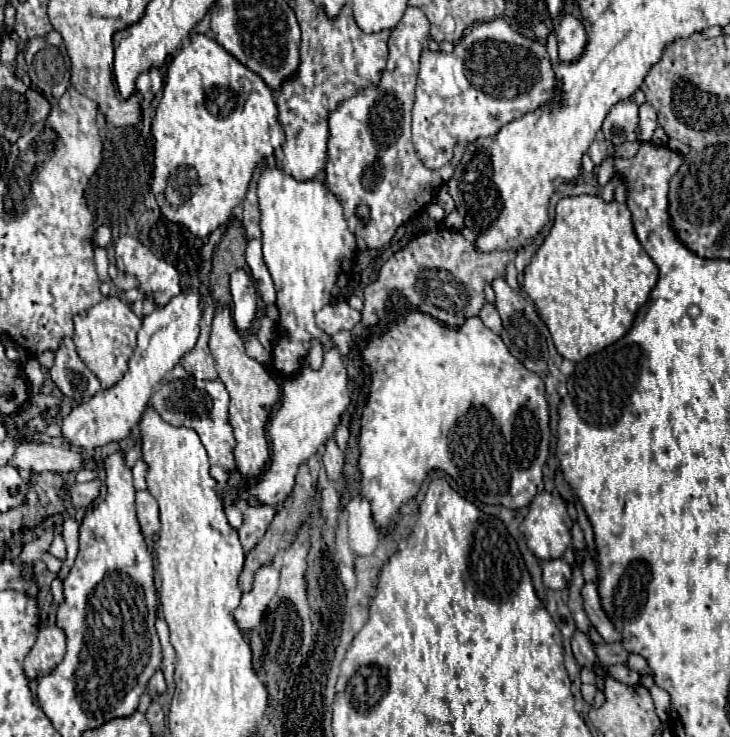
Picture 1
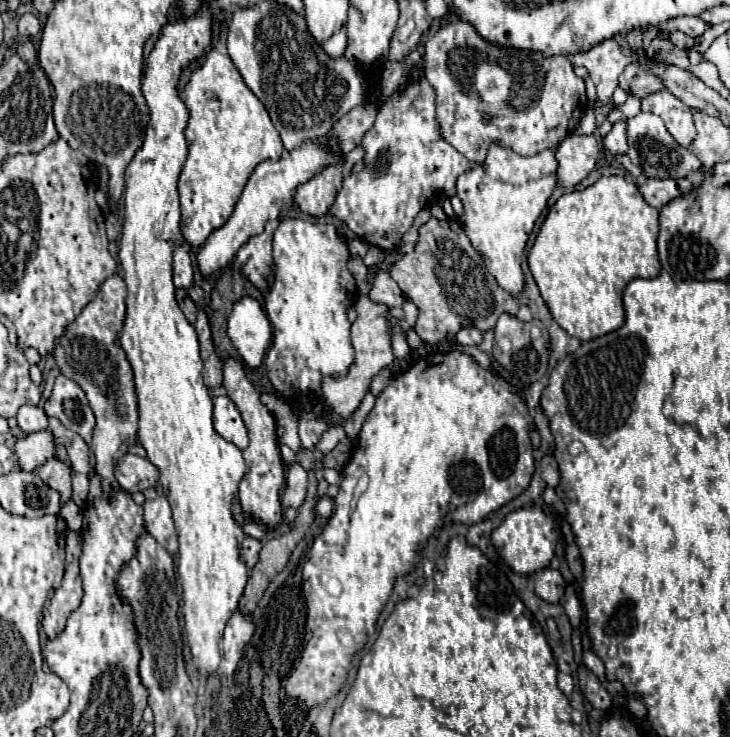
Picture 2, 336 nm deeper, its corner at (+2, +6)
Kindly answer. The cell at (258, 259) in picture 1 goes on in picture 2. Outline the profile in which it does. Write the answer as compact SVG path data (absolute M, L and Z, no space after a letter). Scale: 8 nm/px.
M279 219L267 221L265 231L261 235L253 235L235 255L235 259L241 263L243 275L261 291L267 291L267 279L271 275L271 265L273 265L271 239L277 225Z

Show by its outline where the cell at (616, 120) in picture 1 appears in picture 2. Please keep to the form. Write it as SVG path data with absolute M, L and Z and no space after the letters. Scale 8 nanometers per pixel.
M641 111L639 115L627 119L627 139L629 139L629 151L627 151L629 159L651 179L681 179L697 171L701 165L691 151L683 149L681 145L677 149L677 141L669 135L662 119L653 113Z

